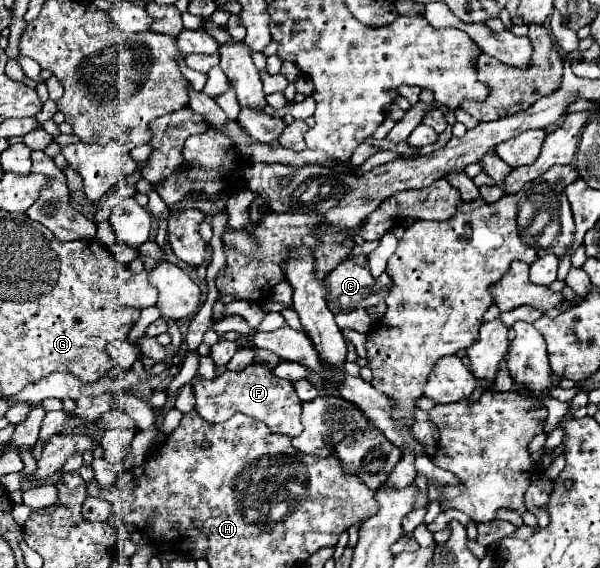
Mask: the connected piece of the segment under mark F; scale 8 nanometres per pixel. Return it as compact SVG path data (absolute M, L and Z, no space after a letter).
M252 364L240 372L224 372L222 376L212 378L212 380L194 376L192 388L194 388L194 398L196 398L194 410L206 422L224 422L232 414L242 412L246 416L262 420L270 428L270 432L286 434L290 438L294 438L302 432L302 424L300 424L302 400L298 400L292 382L266 372L262 366Z

